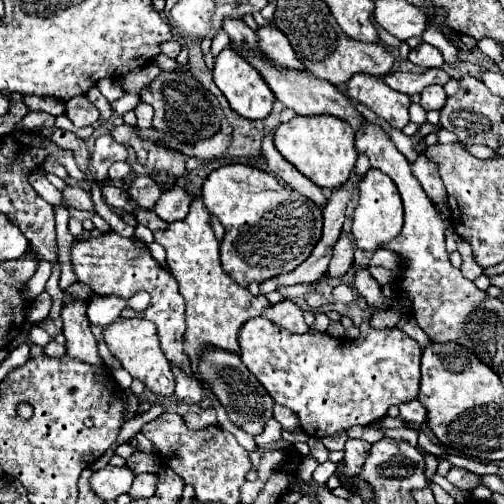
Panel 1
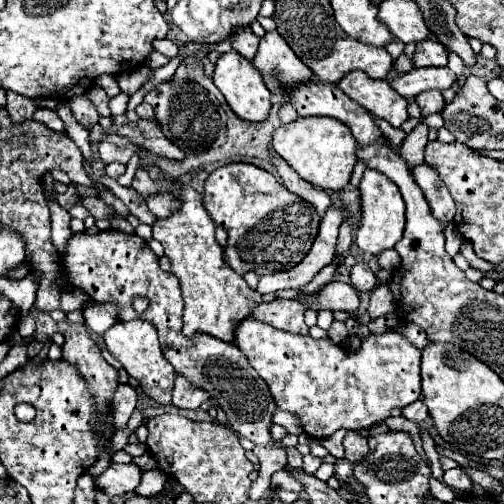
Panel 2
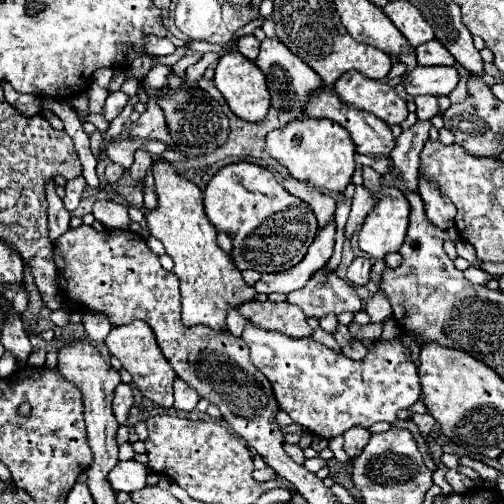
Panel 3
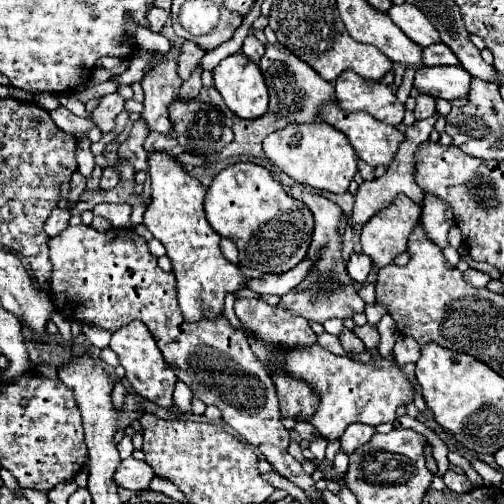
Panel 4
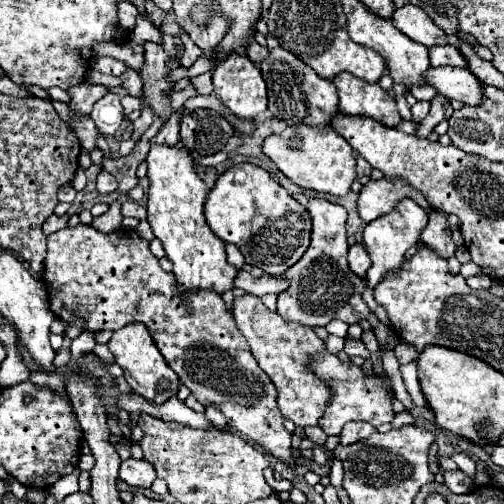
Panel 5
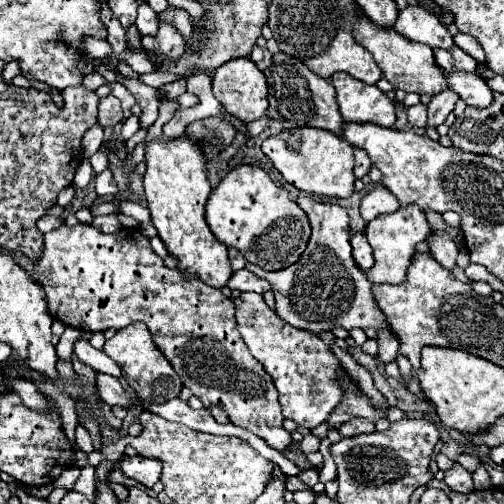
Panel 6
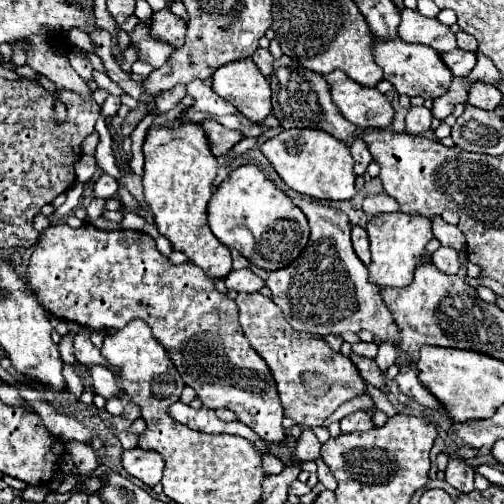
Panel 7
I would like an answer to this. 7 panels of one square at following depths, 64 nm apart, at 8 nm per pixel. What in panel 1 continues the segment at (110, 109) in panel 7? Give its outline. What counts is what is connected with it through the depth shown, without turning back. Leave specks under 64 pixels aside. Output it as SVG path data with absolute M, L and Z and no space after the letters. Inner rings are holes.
M124 94L120 100L116 100L116 102L112 104L112 110L122 116L122 114L134 110L138 104L140 104L140 96L138 96L138 94Z

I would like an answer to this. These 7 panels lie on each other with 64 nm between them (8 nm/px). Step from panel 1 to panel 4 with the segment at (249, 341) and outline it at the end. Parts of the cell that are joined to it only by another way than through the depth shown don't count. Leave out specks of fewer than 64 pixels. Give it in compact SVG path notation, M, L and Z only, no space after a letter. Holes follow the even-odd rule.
M246 332L246 336L254 356L264 364L266 370L282 370L296 380L304 380L316 392L318 408L306 422L310 422L326 440L338 440L348 424L354 422L362 422L368 426L376 426L382 422L392 424L396 420L398 406L414 402L414 384L402 372L402 366L398 366L394 356L378 356L378 360L372 358L368 364L364 364L354 362L348 356L336 356L318 344L284 348L278 344L268 344L252 332Z

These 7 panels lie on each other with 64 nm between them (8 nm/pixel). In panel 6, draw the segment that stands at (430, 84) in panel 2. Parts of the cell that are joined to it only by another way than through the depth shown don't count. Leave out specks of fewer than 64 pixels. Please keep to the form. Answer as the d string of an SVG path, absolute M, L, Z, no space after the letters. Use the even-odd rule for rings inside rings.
M444 72L448 88L454 90L468 106L486 108L492 104L492 90L476 72Z

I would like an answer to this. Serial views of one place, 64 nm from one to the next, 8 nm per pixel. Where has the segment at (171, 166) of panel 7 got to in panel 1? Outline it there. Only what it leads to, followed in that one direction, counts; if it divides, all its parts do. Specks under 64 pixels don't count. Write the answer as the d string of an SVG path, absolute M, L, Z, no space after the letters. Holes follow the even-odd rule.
M194 198L186 220L172 222L168 230L156 232L154 240L166 248L168 268L180 286L180 294L186 300L186 334L184 334L184 350L190 356L192 372L202 382L198 374L198 364L202 360L202 352L206 348L220 348L228 352L240 354L238 332L244 322L250 318L262 316L264 308L268 308L266 296L252 296L246 288L232 284L234 280L222 272L218 240L208 224L208 210L200 198Z

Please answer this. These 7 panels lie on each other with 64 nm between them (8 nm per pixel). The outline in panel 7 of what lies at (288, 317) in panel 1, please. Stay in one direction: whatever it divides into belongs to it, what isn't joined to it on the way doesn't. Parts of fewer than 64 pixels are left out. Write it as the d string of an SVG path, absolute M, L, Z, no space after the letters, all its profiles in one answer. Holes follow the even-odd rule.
M262 294L236 296L238 316L244 336L262 360L268 364L284 406L284 416L302 426L316 428L344 402L364 394L364 382L350 358L334 352L322 338L296 332L282 316L280 308Z

